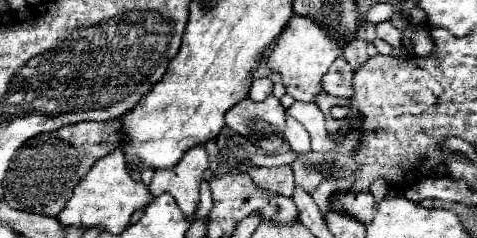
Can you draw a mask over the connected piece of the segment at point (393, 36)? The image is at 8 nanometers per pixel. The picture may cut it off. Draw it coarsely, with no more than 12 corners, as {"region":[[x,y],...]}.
{"region":[[391,22],[377,24],[377,36],[393,48],[403,46],[403,34]]}

